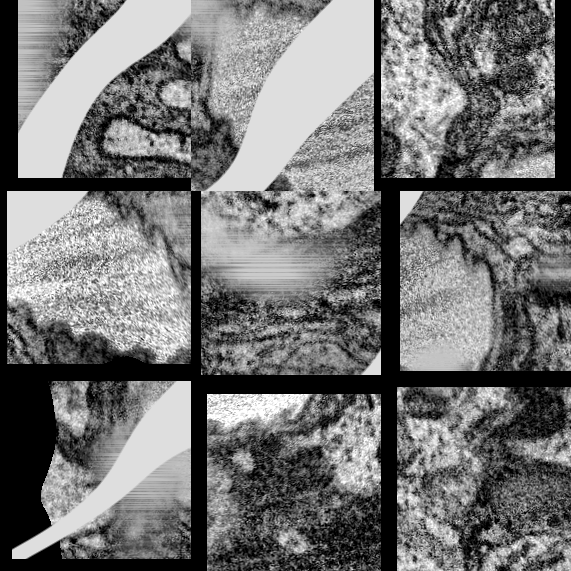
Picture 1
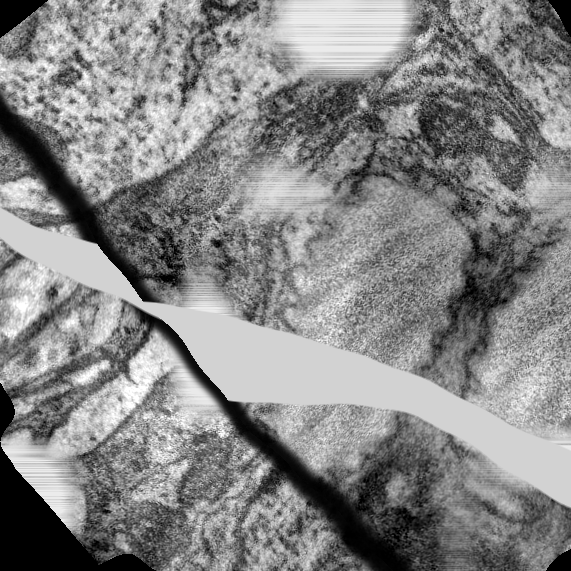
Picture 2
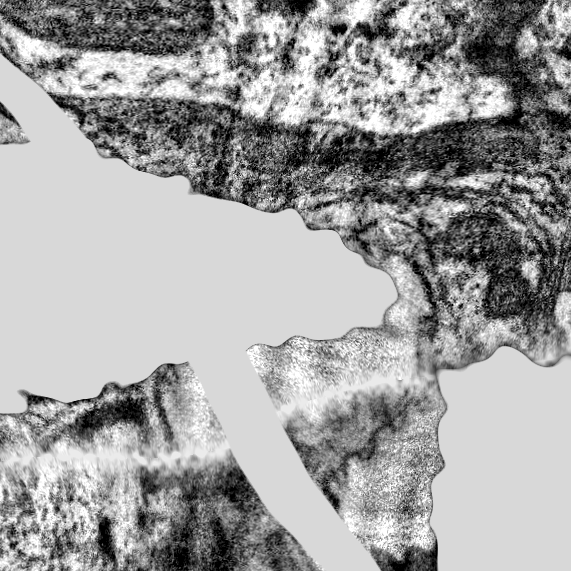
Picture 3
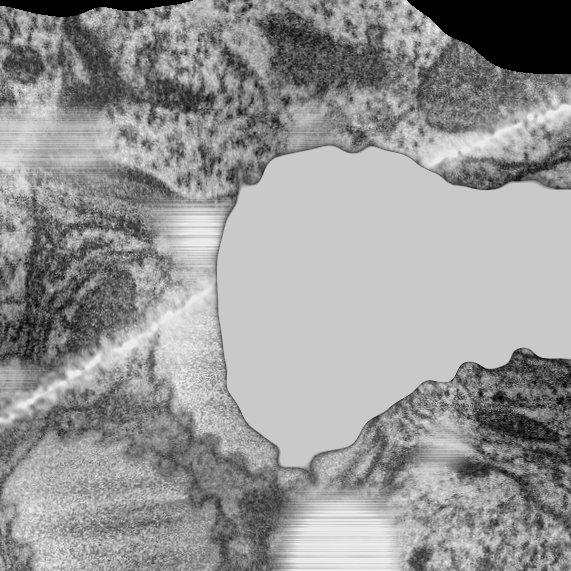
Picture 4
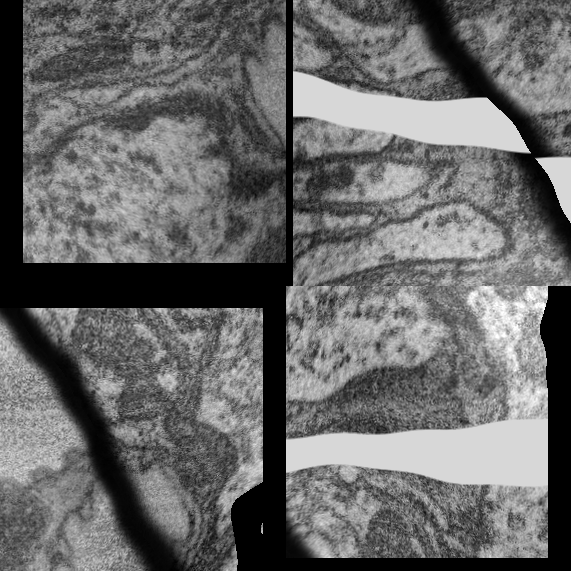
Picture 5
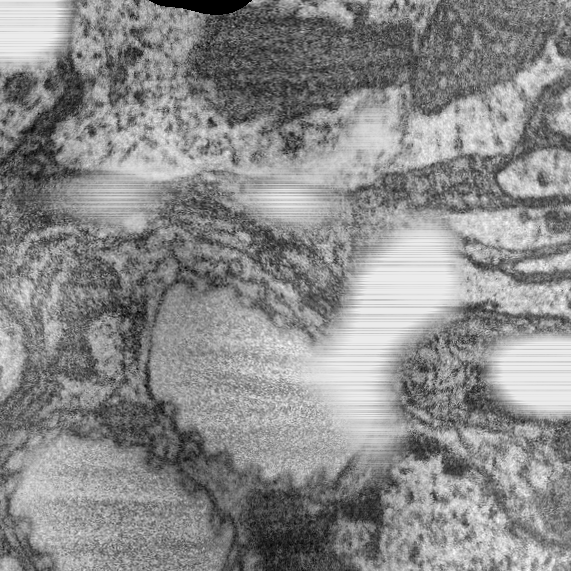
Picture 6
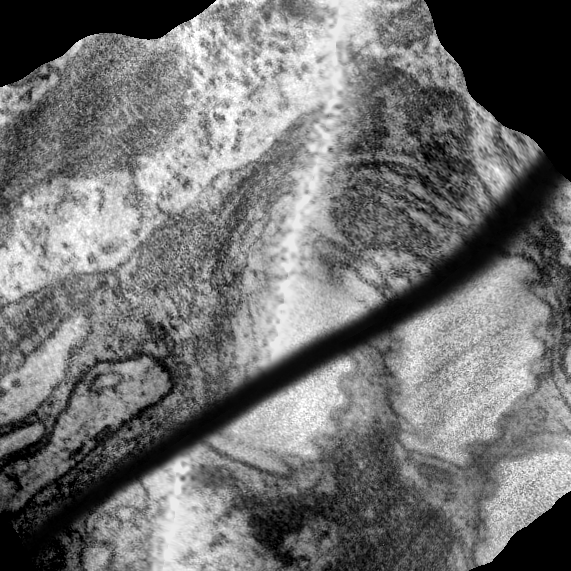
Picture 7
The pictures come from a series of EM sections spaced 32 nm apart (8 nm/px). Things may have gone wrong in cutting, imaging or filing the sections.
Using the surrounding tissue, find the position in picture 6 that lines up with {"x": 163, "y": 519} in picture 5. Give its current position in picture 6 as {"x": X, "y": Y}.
{"x": 42, "y": 490}

